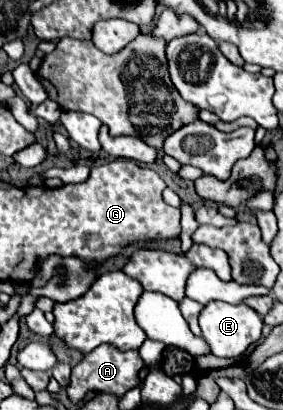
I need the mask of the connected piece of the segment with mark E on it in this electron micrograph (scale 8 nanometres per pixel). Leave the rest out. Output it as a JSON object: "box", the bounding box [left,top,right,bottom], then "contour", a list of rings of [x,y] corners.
{"box":[199,301,263,357],"contour":[[[211,301],[203,307],[199,315],[199,327],[203,331],[203,339],[211,345],[211,353],[217,357],[239,357],[247,351],[247,347],[261,337],[263,319],[257,311],[251,311],[245,303],[229,305],[223,301]]]}

